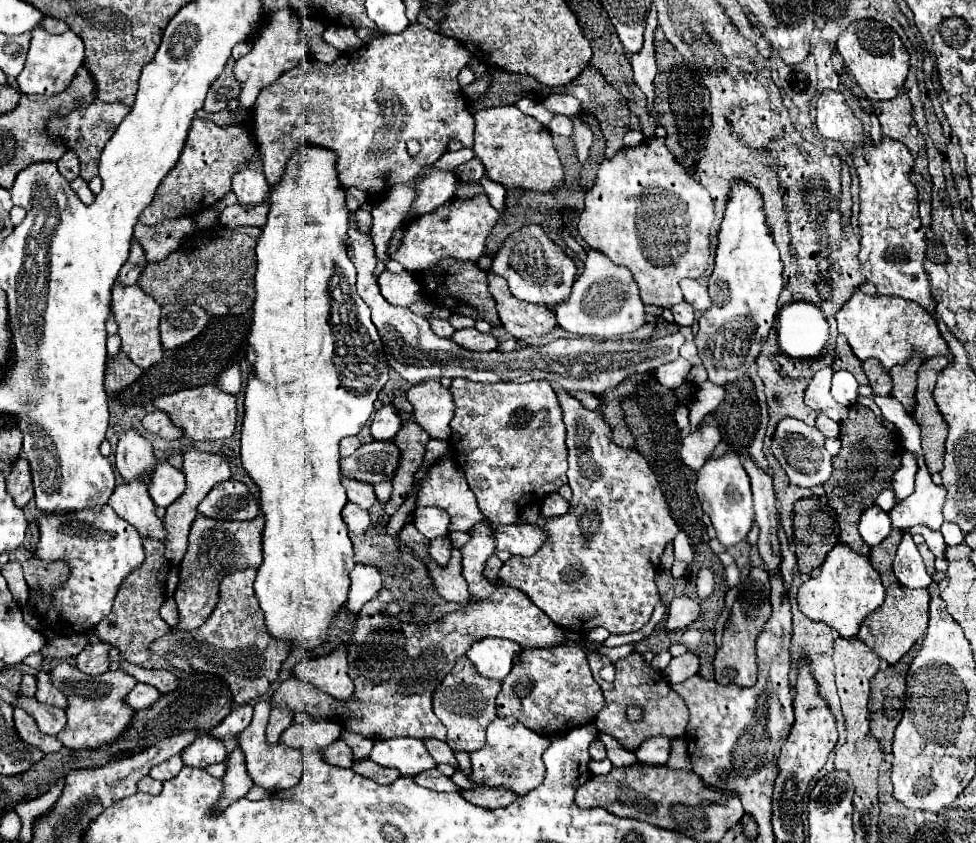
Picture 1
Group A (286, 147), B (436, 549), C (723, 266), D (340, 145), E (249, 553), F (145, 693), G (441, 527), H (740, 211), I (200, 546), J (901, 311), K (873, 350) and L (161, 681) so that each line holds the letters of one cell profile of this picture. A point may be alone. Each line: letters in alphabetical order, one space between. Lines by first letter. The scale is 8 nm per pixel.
A D
B
C H
E I
F
G
J K
L

